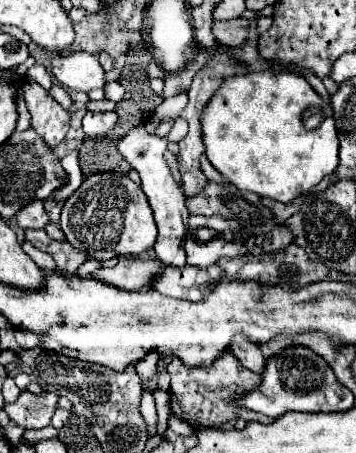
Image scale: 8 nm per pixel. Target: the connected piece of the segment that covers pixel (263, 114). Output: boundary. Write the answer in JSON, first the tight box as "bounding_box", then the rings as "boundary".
{"bounding_box":[201,70,339,202],"boundary":[[[289,70],[247,72],[227,78],[207,104],[201,122],[209,162],[239,190],[249,190],[263,198],[291,202],[303,192],[313,190],[339,166],[339,138],[329,102],[325,102],[301,74]]]}

